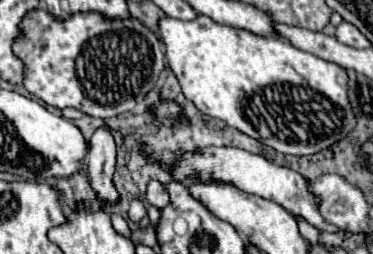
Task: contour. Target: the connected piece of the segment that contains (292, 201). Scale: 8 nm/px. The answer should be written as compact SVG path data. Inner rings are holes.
M207 146L207 148L197 148L193 152L179 154L179 160L175 164L167 166L167 170L173 176L173 180L179 180L179 182L183 182L185 178L197 178L197 182L229 182L229 184L237 186L239 190L245 190L247 194L255 194L259 198L277 202L289 214L305 218L305 222L309 222L311 226L315 226L323 232L325 230L339 232L337 226L329 226L329 222L325 222L325 218L321 218L321 212L317 210L317 198L313 198L313 194L309 194L309 182L295 170L291 170L287 166L277 166L261 154L253 154L253 152L239 150L239 148L227 148L227 146L221 146L221 148Z

